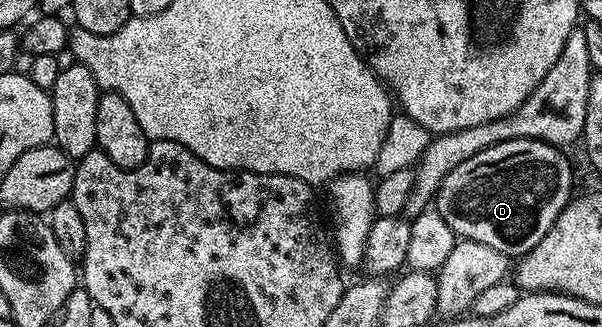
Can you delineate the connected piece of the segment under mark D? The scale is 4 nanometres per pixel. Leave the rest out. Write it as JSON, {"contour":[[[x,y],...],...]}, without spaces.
{"contour":[[[513,138],[507,142],[496,144],[492,148],[484,148],[484,152],[476,152],[464,164],[456,164],[448,176],[440,184],[436,195],[436,209],[444,220],[448,220],[448,228],[452,228],[459,239],[476,240],[476,244],[488,244],[488,248],[496,248],[496,252],[507,256],[526,254],[556,224],[560,212],[572,197],[570,185],[574,182],[574,174],[570,171],[570,162],[563,151],[547,142],[538,142],[535,138]]]}

